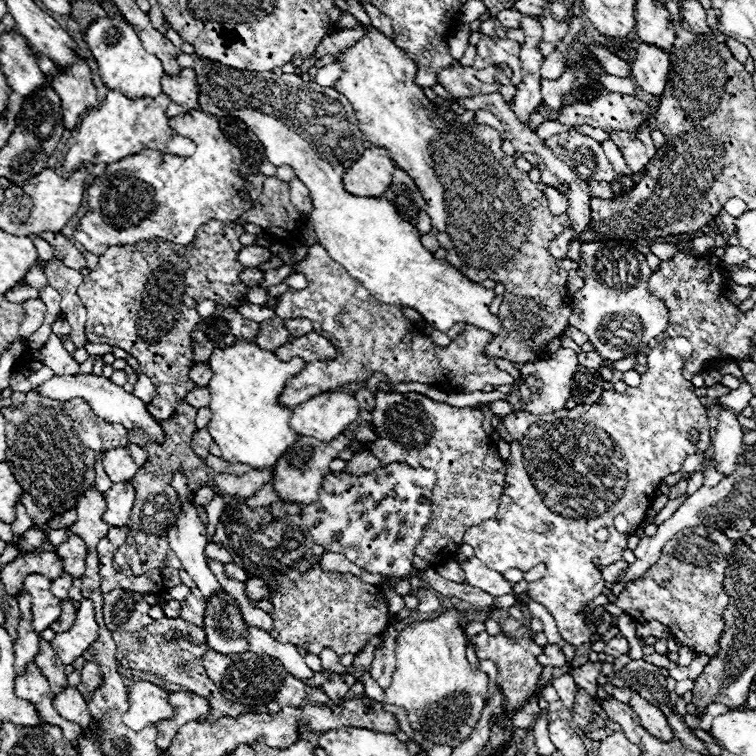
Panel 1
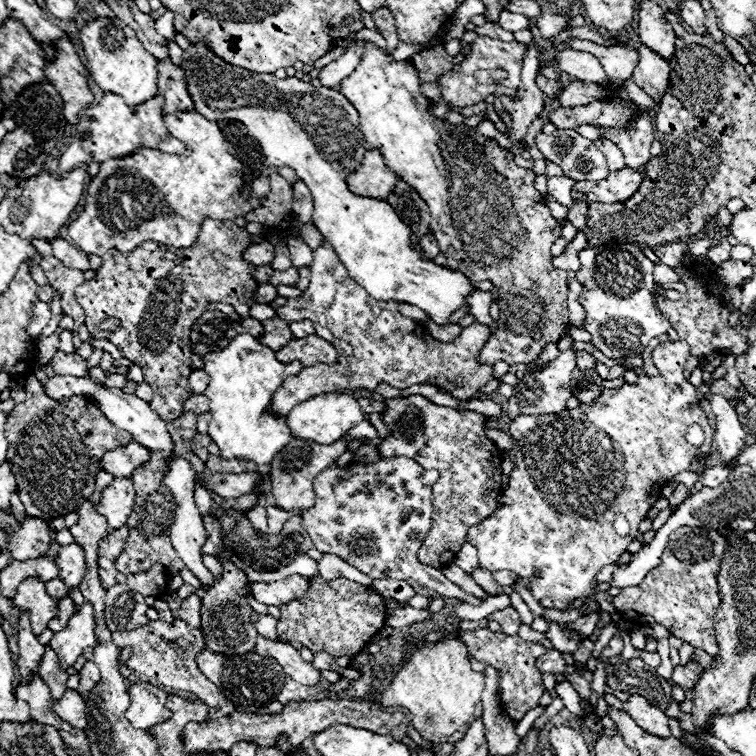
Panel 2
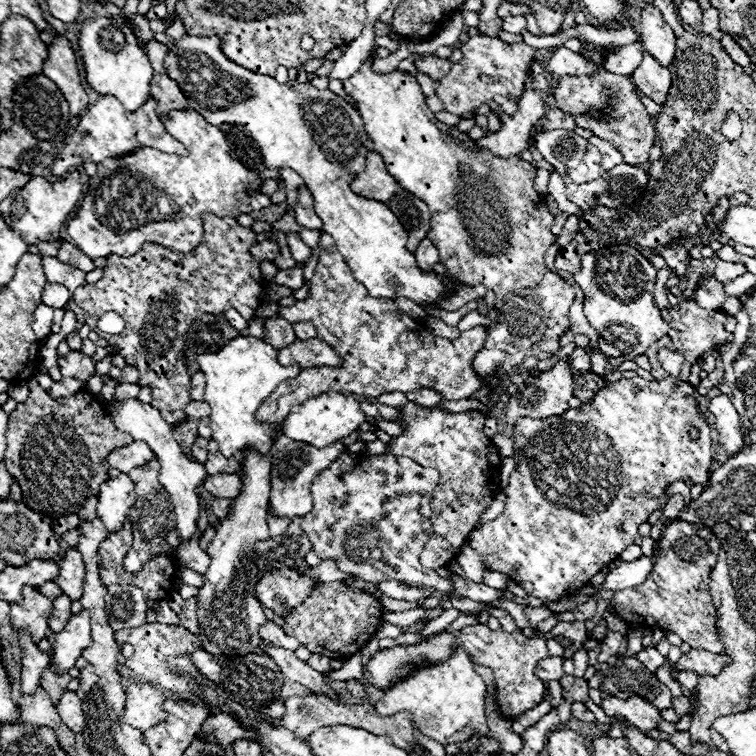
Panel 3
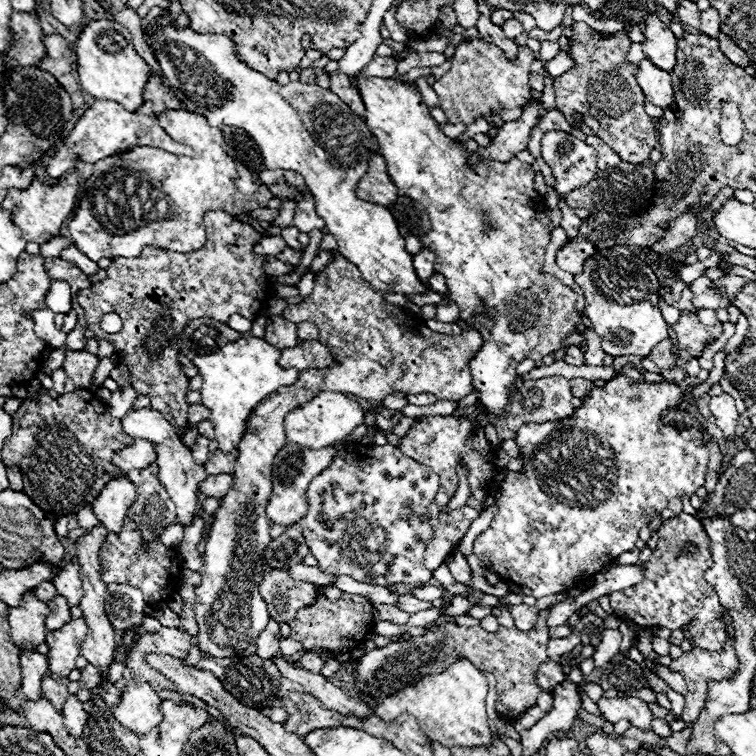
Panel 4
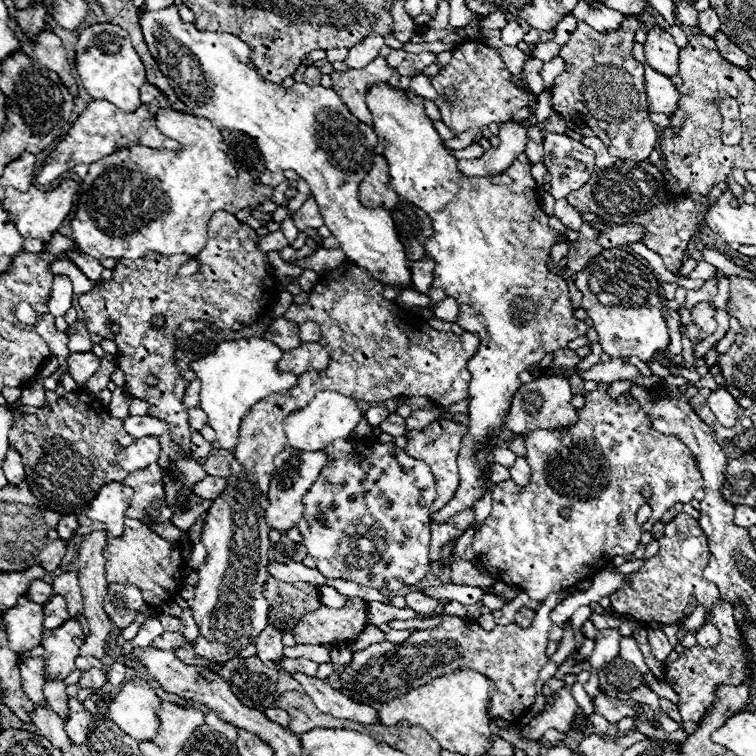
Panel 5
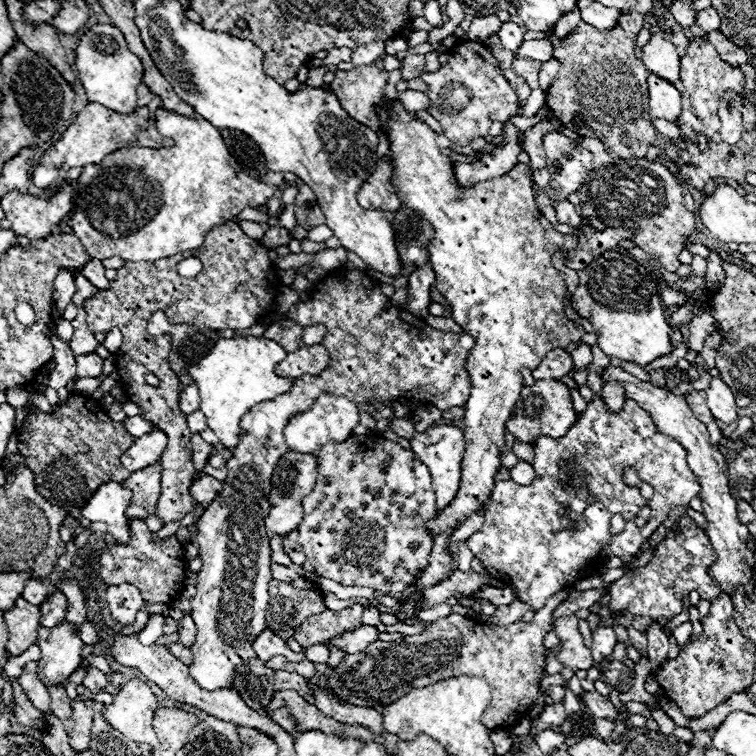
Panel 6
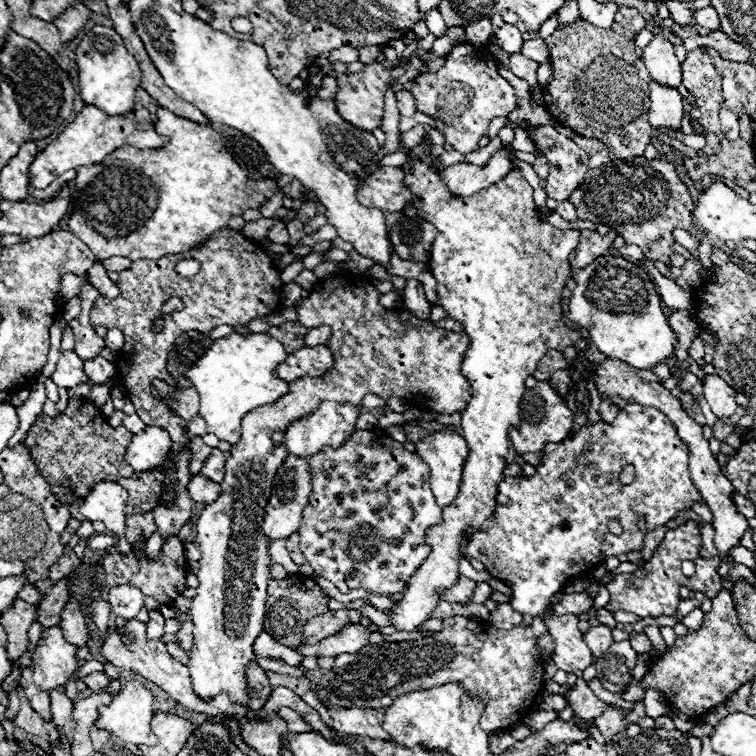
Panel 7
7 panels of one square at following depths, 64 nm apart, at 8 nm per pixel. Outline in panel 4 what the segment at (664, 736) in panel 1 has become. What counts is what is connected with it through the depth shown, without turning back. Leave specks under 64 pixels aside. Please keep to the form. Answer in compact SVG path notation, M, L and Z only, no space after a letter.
M600 698L598 708L600 708L604 720L608 720L612 724L626 718L632 726L640 728L642 732L652 730L650 724L654 720L654 714L648 708L648 704L642 702L640 698Z

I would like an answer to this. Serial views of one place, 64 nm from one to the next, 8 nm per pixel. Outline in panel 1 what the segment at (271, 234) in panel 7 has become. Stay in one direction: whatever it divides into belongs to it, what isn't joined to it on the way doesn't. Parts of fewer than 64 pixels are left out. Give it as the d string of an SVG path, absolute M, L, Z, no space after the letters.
M244 246L240 252L238 252L238 256L236 256L236 260L244 266L244 268L258 268L262 262L266 262L266 260L270 260L270 252L266 250L266 248L262 248L262 246Z

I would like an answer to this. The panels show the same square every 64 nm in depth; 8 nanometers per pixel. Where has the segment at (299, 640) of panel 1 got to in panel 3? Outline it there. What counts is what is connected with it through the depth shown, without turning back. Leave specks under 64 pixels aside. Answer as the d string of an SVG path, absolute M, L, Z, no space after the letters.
M342 580L328 584L316 582L306 602L292 608L284 620L284 634L298 638L298 642L310 652L328 654L330 658L348 658L356 654L378 630L382 622L382 604L366 590L350 590Z

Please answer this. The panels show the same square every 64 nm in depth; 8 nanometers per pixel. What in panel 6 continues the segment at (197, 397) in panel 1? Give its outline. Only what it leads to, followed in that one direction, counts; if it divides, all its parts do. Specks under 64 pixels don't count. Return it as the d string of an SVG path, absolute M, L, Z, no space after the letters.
M200 410L188 414L186 420L188 420L188 428L190 428L192 432L202 432L202 430L208 428L208 426L206 426L206 418L204 418L204 414L202 414Z

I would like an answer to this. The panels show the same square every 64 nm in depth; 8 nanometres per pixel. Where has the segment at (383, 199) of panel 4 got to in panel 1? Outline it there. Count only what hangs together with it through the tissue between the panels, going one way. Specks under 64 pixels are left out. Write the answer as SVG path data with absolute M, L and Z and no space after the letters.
M372 146L364 150L360 160L356 160L354 166L344 174L344 190L354 196L378 198L392 180L392 168L394 162L388 158L388 150Z

